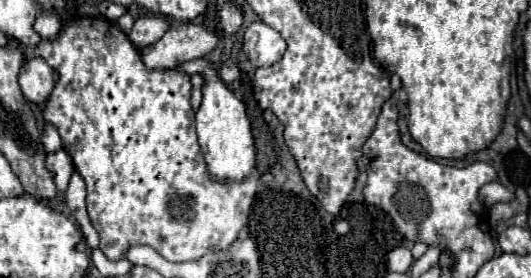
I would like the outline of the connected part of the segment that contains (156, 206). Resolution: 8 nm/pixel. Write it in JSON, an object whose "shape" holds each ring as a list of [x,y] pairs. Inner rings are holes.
{"shape":[[[84,17],[78,21],[72,21],[70,25],[66,25],[56,39],[42,39],[42,43],[38,47],[34,47],[34,55],[44,57],[48,61],[50,67],[58,69],[60,73],[60,81],[56,85],[56,93],[52,93],[46,101],[46,109],[44,109],[44,119],[50,121],[52,125],[58,127],[62,143],[64,143],[64,151],[72,157],[76,171],[84,177],[86,181],[86,205],[88,205],[88,215],[92,219],[92,225],[96,227],[98,235],[100,235],[100,251],[110,259],[110,261],[120,261],[124,257],[124,253],[128,251],[128,247],[132,245],[150,245],[152,249],[156,249],[166,261],[198,261],[202,255],[206,253],[214,253],[220,249],[228,249],[228,245],[232,245],[240,233],[240,229],[246,225],[248,221],[248,213],[250,207],[254,203],[254,195],[258,191],[258,179],[256,177],[248,177],[242,183],[238,181],[226,181],[226,183],[214,183],[210,181],[210,175],[206,175],[206,165],[204,165],[204,157],[200,153],[200,145],[196,139],[196,129],[194,129],[194,119],[190,113],[190,77],[178,69],[166,69],[166,71],[150,71],[146,69],[146,65],[140,59],[138,49],[132,45],[132,41],[128,39],[128,35],[124,31],[120,31],[120,27],[116,27],[114,21],[108,19],[100,19],[100,17]]]}

